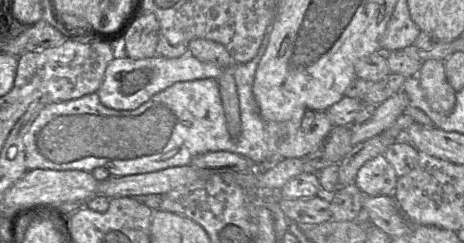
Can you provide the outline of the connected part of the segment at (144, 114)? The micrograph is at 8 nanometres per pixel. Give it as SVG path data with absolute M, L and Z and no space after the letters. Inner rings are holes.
M274 17L268 24L256 56L247 63L234 64L241 133L233 139L227 130L225 114L215 79L176 82L153 95L137 109L120 111L105 107L97 93L78 99L47 104L24 136L25 164L28 170L80 170L106 168L110 176L122 177L189 165L199 154L229 151L261 163L272 158L265 141L265 121L252 93L256 68L264 55Z

